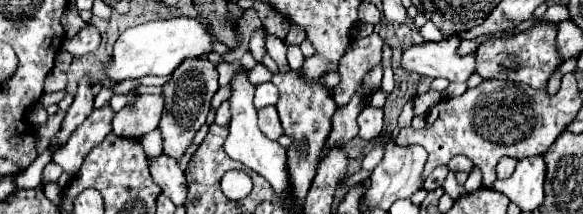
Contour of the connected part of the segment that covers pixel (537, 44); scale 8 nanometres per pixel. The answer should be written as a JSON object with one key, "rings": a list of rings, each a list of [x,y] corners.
{"rings":[[[536,23],[532,29],[508,37],[508,39],[490,39],[488,43],[476,49],[476,73],[484,79],[510,79],[524,81],[532,89],[544,89],[552,73],[564,63],[556,49],[556,25],[554,23]]]}

